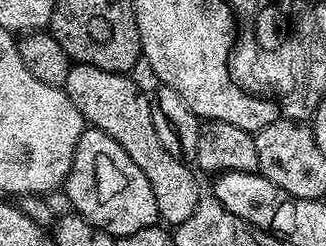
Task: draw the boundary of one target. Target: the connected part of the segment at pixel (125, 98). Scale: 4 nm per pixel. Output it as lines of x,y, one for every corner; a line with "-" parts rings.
79,62
70,65
63,89
92,129
107,132
107,136
111,136
111,140
115,140
119,148
123,148
123,152
139,164
143,176
147,176
151,183
151,192
155,192
157,216
162,223
175,228
187,220
191,212
195,212
203,196
203,190
197,183
198,175
186,163
175,160
167,148
163,148
159,136
155,136
155,124
151,124
150,95
135,88
128,73
116,74

